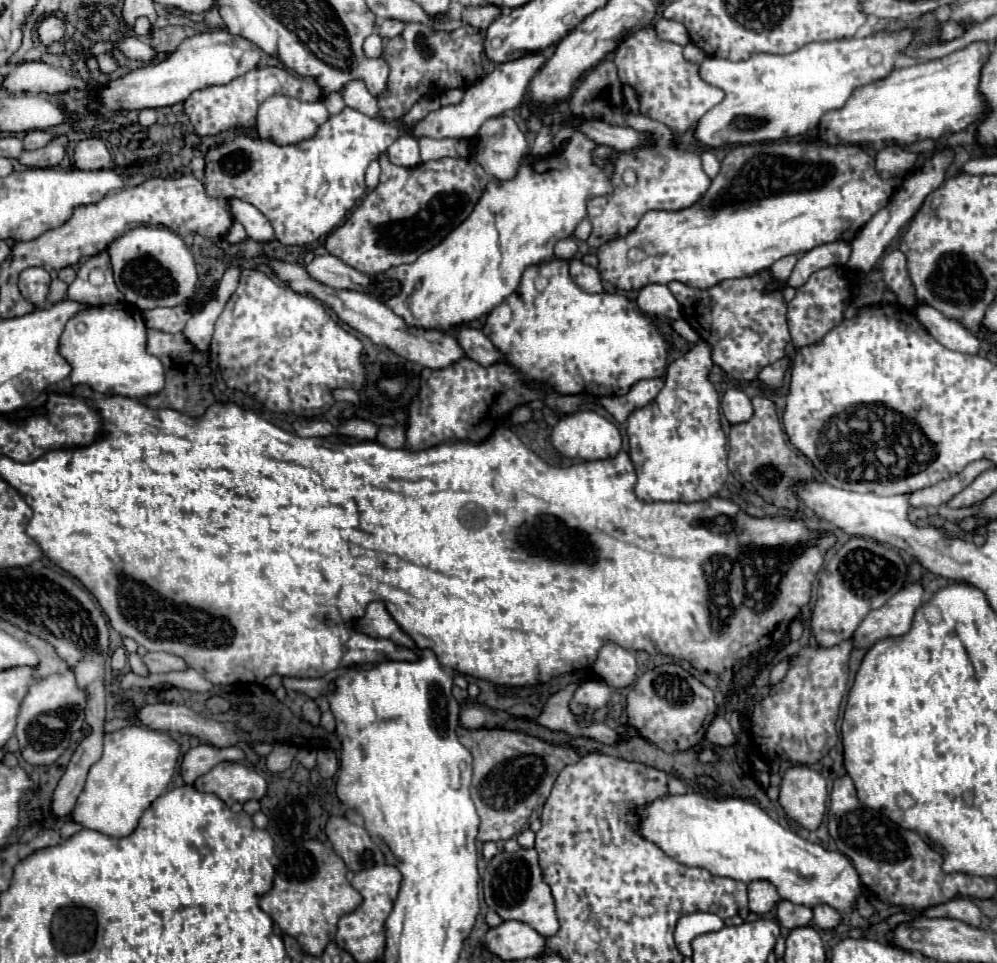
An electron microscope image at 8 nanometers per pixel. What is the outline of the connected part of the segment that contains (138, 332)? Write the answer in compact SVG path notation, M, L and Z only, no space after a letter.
M129 302L95 306L73 316L61 336L61 356L73 368L73 384L87 384L101 394L143 400L165 388L165 368L157 356L147 352L147 328L141 310Z

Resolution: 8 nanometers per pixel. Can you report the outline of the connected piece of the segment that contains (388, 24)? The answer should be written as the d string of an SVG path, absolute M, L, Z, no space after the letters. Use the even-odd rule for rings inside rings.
M387 18L387 20L381 20L381 24L379 24L379 36L385 40L399 36L403 30L405 30L405 22L401 22L401 20L389 20Z

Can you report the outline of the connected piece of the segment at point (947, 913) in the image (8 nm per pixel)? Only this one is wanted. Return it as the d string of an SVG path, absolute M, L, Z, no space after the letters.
M955 898L955 900L949 900L945 904L931 906L931 908L923 910L921 914L929 916L929 918L953 918L953 920L961 920L969 926L981 924L979 908L971 900L965 900L965 898Z

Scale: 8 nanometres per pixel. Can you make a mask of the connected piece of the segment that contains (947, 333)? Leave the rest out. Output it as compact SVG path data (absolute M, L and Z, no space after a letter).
M923 304L917 308L919 322L929 330L929 334L939 340L945 348L959 351L965 354L979 354L981 349L980 340L965 330L955 320L943 318L941 312L937 312L933 306Z

